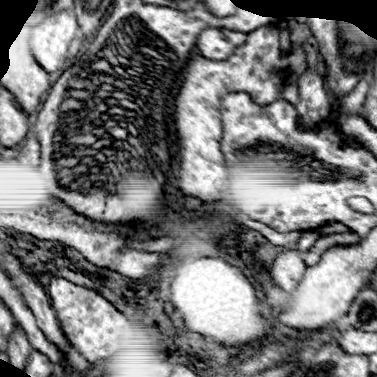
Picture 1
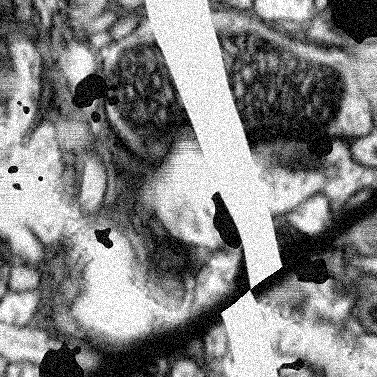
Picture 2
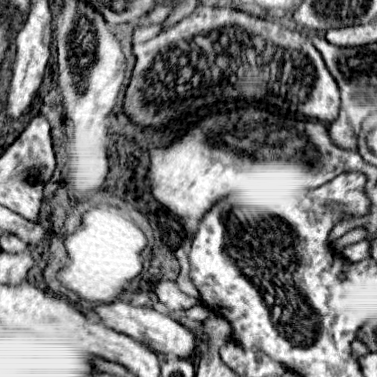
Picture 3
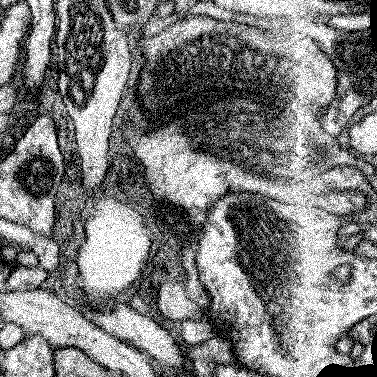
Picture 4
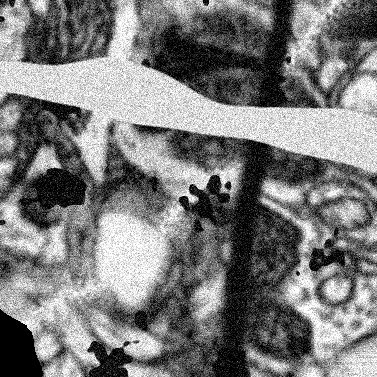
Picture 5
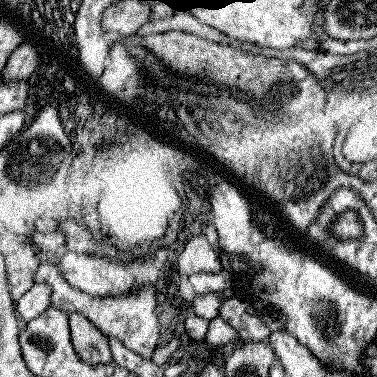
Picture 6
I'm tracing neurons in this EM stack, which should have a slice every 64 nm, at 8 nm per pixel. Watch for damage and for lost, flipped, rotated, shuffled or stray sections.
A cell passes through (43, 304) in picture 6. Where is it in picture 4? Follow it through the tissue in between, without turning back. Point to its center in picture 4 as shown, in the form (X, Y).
(10, 335)

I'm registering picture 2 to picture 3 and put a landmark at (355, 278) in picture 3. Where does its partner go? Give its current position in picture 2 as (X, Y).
(345, 263)

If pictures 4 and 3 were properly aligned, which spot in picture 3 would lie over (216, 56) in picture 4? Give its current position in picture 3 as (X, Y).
(225, 51)

